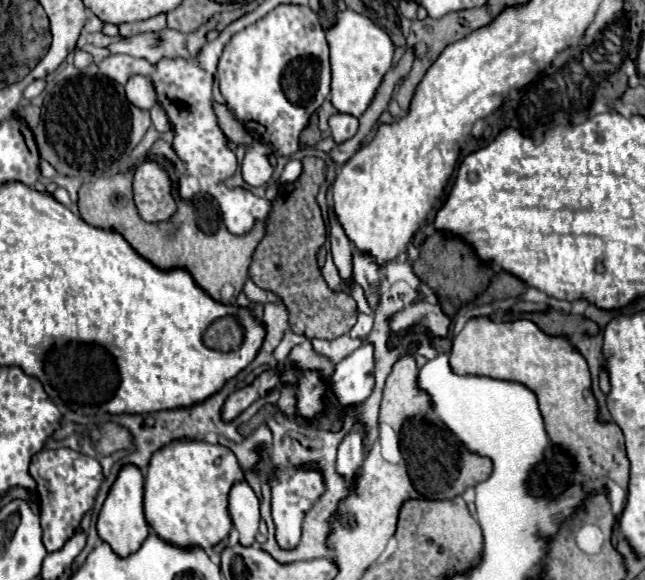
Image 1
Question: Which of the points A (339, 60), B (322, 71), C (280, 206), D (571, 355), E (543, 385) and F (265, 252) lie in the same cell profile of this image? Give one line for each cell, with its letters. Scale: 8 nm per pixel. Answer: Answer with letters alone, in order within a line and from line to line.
A
B
C F
D E

